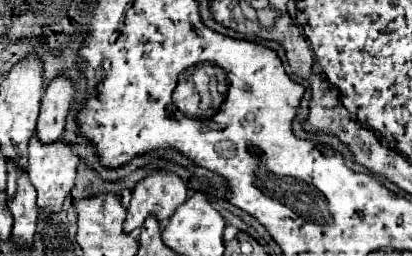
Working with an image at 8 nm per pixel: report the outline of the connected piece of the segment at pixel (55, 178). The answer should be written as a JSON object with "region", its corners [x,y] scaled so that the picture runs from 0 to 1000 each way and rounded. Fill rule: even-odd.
{"region":[[[87,535],[73,543],[68,566],[68,691],[73,715],[87,738],[87,793],[97,816],[112,832],[141,832],[155,801],[155,777],[170,762],[184,699],[184,652],[189,652],[189,613],[175,598],[175,566],[160,566],[150,551],[136,551],[126,566],[102,566]]]}

